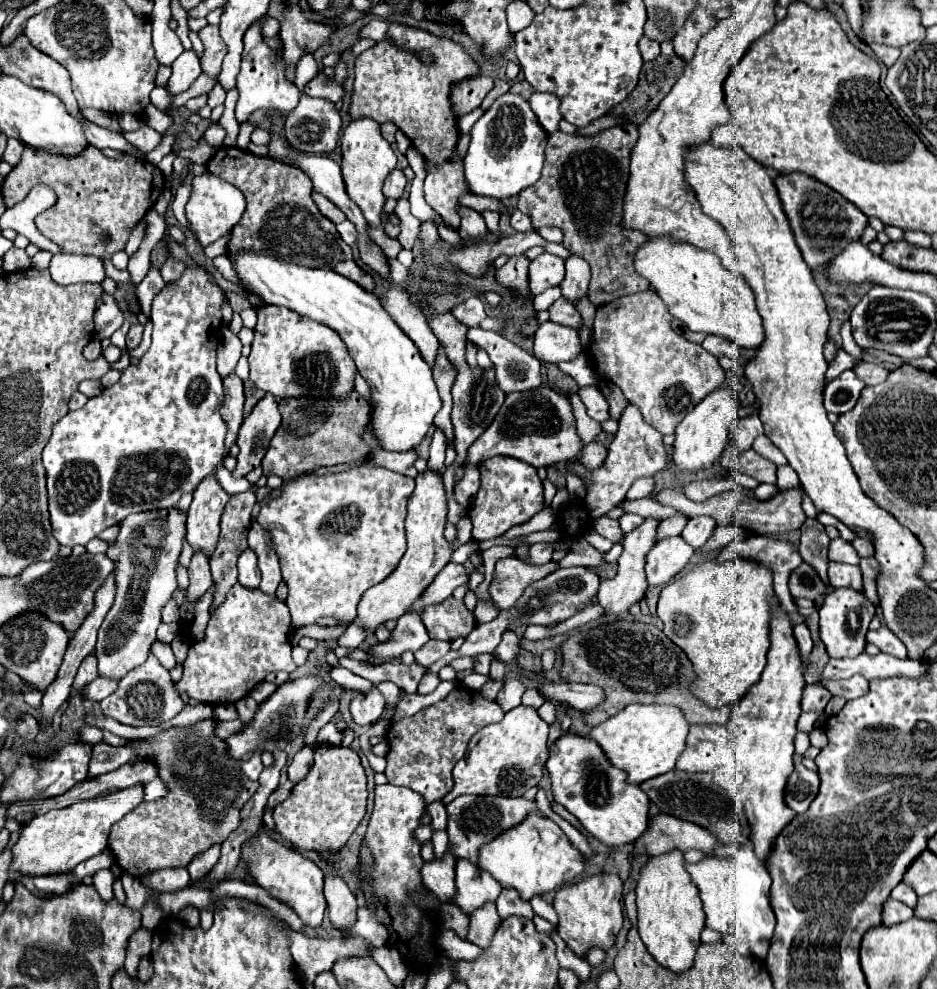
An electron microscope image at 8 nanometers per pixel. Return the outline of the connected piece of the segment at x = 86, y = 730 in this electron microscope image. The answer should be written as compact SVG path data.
M84 726L80 728L80 736L84 742L88 744L98 744L102 742L102 730L100 728L94 728L94 726Z

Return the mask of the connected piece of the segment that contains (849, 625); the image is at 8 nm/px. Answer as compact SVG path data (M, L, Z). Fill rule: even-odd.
M834 588L826 596L826 602L820 606L818 612L820 612L820 638L830 658L858 656L864 650L868 624L876 616L876 606L864 596L864 592Z

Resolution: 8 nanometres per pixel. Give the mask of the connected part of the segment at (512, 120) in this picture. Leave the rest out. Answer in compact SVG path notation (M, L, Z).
M510 92L500 96L472 126L470 134L472 140L464 156L464 172L472 194L504 200L532 186L540 178L544 166L546 130L536 122L536 116L524 96Z

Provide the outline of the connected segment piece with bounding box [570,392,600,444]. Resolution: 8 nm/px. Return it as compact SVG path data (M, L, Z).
M572 392L572 394L570 394L570 404L572 404L572 408L574 408L578 434L580 434L580 438L582 438L586 444L590 444L590 442L596 438L596 434L600 432L600 424L594 422L592 418L588 418L588 414L586 414L586 410L584 410L584 404L580 402L578 392Z

